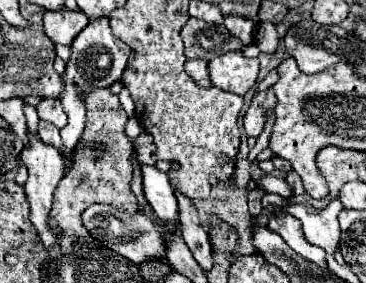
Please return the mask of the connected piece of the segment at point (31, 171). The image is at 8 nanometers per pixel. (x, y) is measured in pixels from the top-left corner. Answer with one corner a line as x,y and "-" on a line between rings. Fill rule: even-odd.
30,137
30,149
24,149
20,159
28,167
28,181
26,181
24,189
26,189
26,197
28,197
28,203
30,203
30,221
34,223
34,227
38,231
38,239
42,241
42,245
54,247
58,243
58,239
64,235
60,229
50,225
50,211
52,211
52,203
54,203
54,191
56,191
58,183
64,177
62,153
58,149

